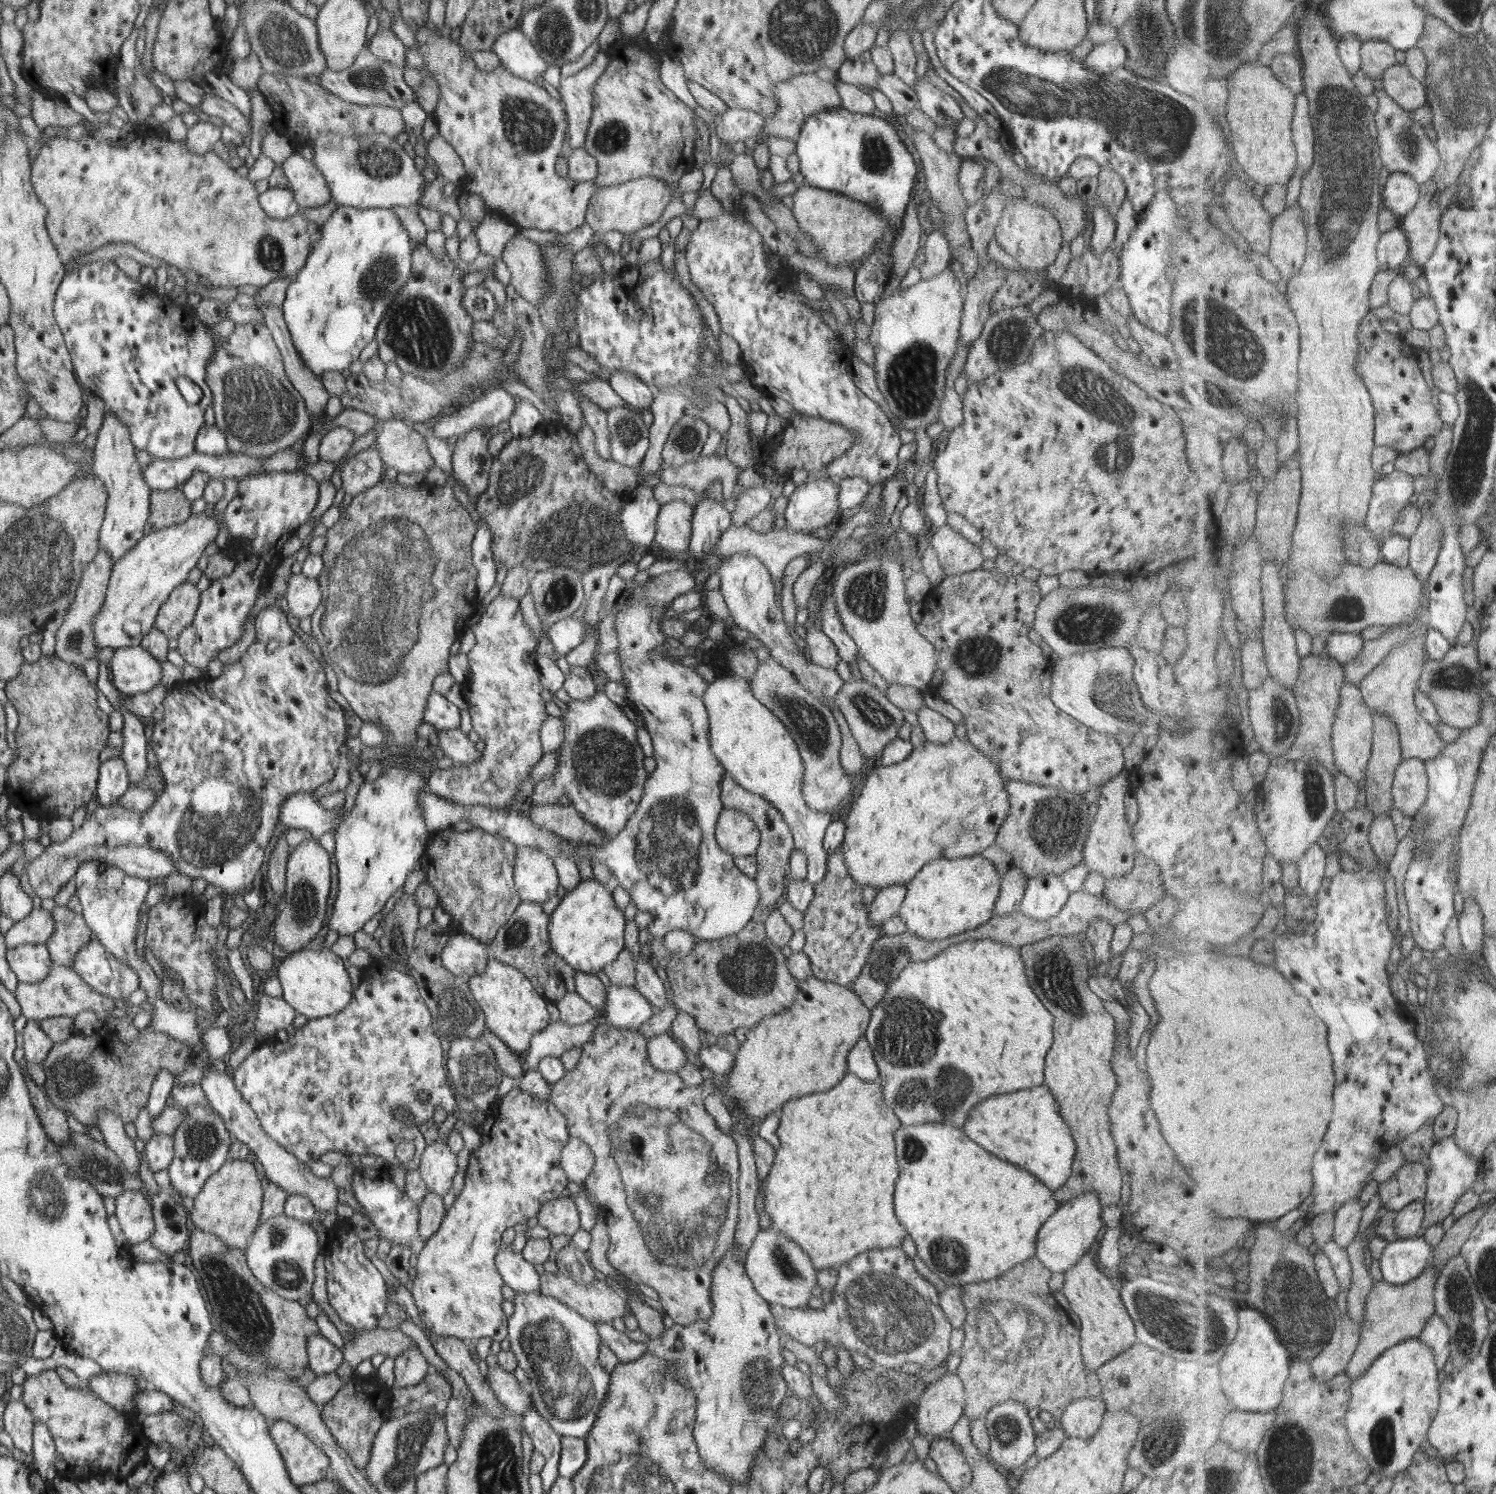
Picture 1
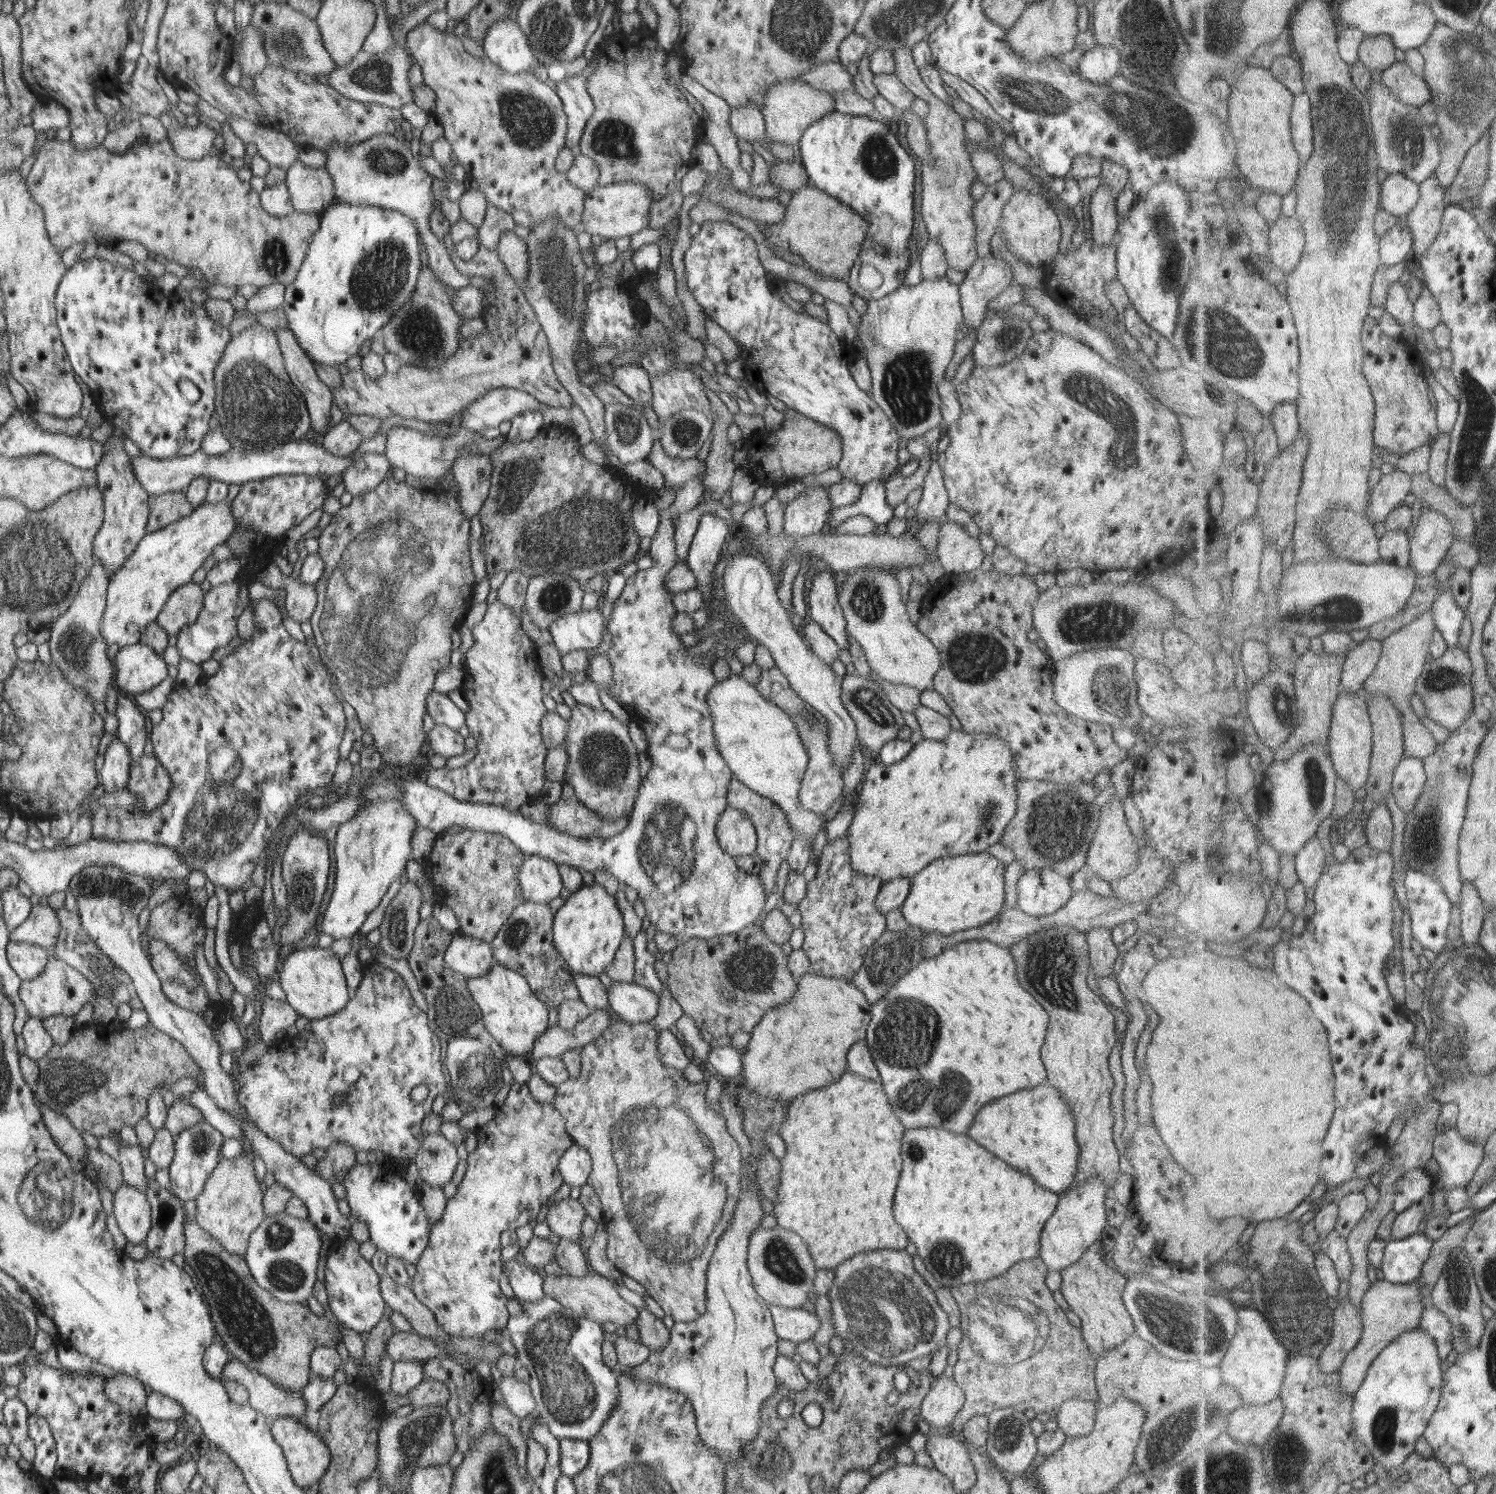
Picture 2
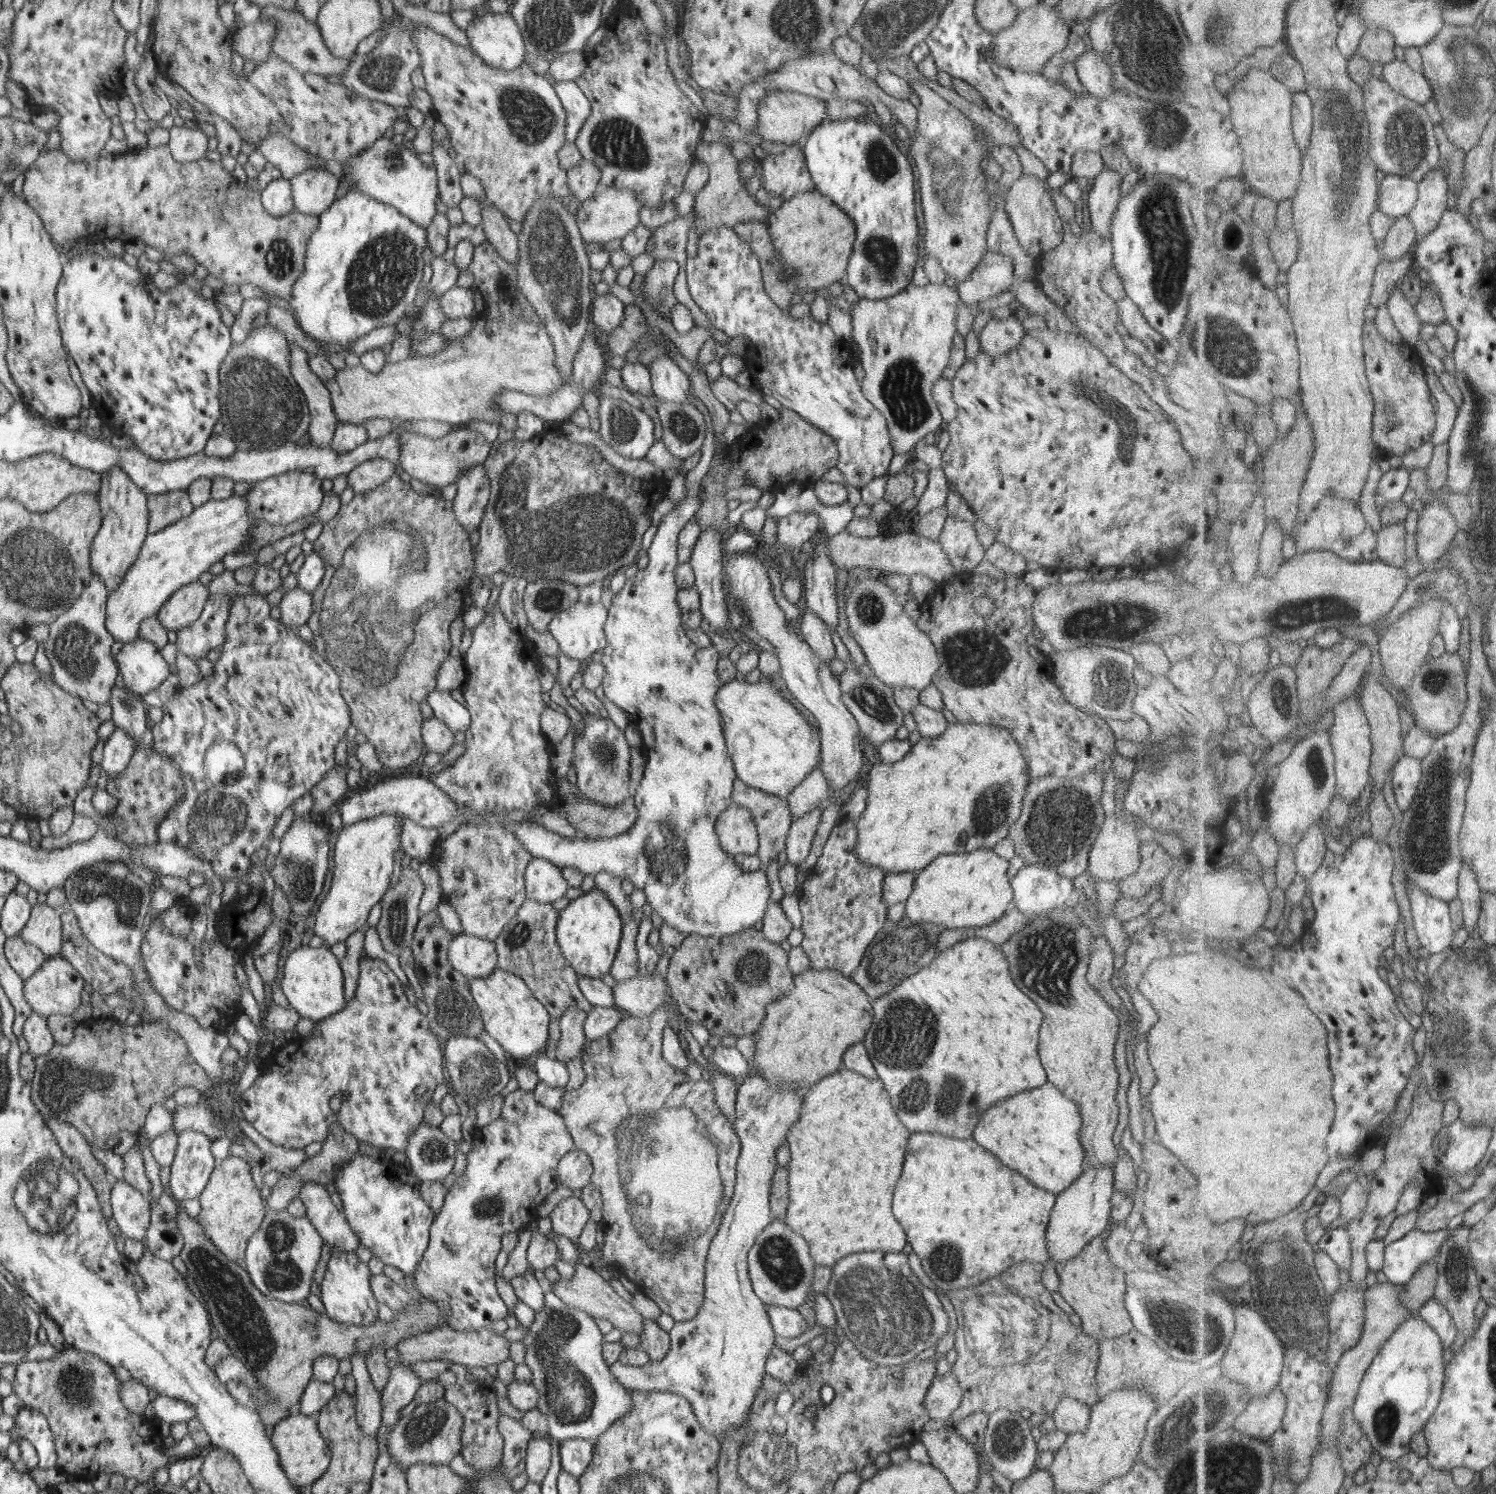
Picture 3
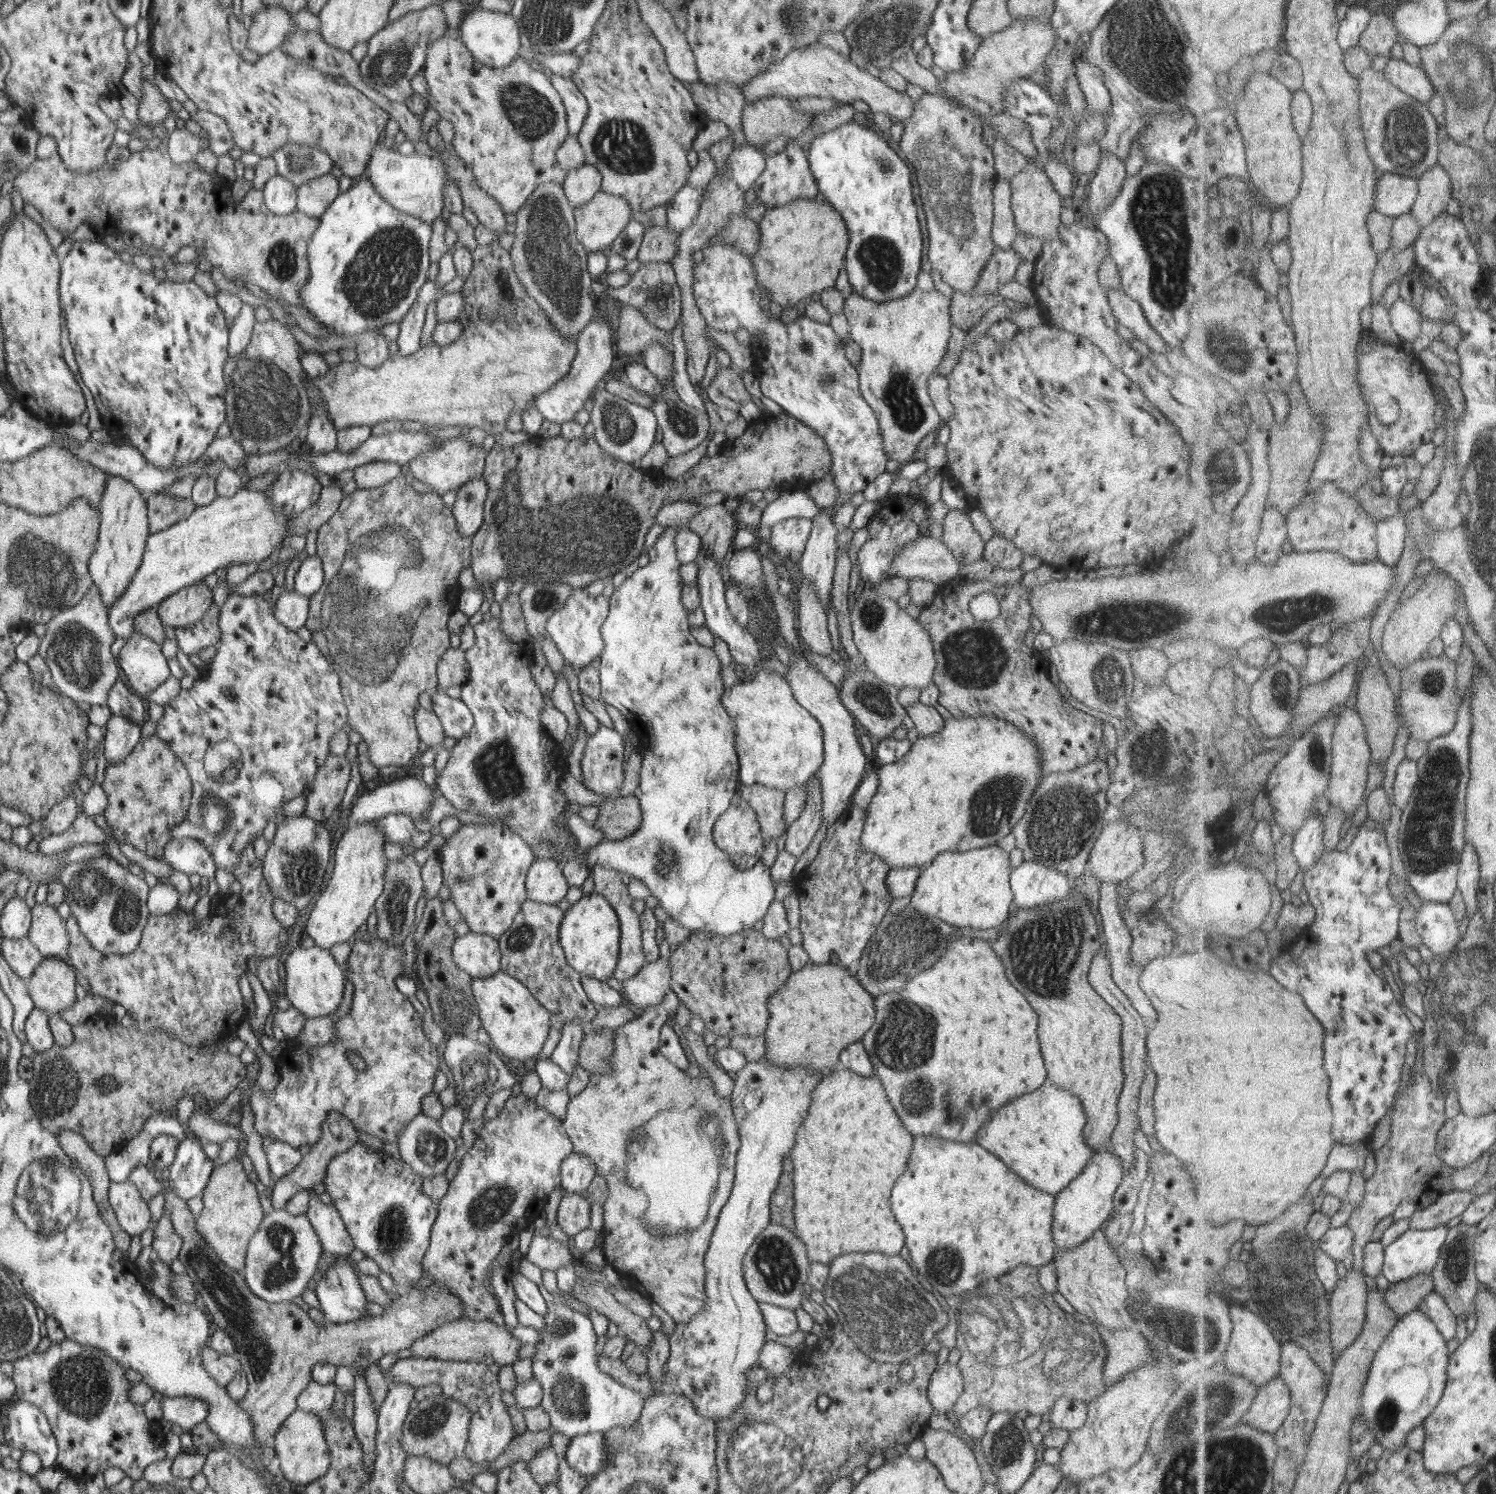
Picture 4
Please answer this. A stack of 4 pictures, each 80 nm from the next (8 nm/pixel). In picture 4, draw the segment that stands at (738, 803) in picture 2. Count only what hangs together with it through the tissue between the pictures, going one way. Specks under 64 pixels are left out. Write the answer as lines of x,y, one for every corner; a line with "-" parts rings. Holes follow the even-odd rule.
738,783
735,793
741,796
741,799
755,812
763,846
771,841
776,842
786,830
782,810
783,790

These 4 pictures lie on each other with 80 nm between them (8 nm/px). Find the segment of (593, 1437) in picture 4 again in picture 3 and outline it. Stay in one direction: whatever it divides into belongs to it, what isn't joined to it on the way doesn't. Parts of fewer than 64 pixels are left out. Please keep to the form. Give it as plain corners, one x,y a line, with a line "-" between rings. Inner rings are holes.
567,1439
558,1442
560,1468
567,1474
578,1477
590,1463
593,1441
585,1439

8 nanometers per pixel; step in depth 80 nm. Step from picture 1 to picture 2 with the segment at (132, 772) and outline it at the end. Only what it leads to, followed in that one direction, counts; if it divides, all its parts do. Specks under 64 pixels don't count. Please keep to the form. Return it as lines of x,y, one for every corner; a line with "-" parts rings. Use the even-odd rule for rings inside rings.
117,688
117,706
114,712
118,727
116,735
128,749
131,762
142,758
143,742
145,742
145,718
137,710
137,702
133,695

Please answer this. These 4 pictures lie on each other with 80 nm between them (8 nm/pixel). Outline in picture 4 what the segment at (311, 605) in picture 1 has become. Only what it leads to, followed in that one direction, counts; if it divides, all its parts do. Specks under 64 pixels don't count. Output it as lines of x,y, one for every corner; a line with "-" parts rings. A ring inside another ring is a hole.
284,590
274,603
274,615
285,628
296,631
308,619
308,597
298,592

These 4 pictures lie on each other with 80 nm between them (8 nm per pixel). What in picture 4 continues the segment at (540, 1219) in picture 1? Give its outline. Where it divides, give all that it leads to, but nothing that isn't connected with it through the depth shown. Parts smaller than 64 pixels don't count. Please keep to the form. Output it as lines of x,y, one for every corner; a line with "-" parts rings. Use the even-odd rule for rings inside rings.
576,1193
564,1194
555,1212
555,1224
572,1238
589,1227
589,1201

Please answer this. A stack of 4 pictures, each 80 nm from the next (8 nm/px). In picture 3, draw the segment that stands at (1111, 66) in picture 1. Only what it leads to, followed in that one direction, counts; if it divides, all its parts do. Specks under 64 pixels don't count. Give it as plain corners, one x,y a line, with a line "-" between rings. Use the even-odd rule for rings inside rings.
1088,48
1074,59
1079,82
1091,97
1105,99
1112,91
1110,64
1093,49

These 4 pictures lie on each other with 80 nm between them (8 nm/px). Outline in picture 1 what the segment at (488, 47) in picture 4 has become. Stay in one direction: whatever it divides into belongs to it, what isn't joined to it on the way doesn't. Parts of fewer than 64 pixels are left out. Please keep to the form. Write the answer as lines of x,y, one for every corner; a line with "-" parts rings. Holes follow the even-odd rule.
510,28
493,38
491,51
497,55
501,66
523,80
535,82
549,65
521,29

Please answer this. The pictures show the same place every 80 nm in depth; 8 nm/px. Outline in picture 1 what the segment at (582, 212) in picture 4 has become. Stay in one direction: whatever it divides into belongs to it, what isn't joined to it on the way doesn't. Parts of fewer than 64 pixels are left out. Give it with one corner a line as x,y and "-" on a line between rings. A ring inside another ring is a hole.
644,176
607,187
597,187
590,196
584,221
596,234
603,235
609,231
619,231
623,235
637,232
644,226
657,222
663,208
668,204
674,188
654,176

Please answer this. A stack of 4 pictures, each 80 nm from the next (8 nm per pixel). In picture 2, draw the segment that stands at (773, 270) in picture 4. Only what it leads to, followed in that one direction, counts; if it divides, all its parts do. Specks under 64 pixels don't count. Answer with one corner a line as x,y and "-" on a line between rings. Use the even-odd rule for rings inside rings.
809,185
792,192
784,215
781,222
770,226
761,221
755,223
768,241
800,256
809,270
813,268
816,273
833,279
848,274
868,231
868,222
860,214

